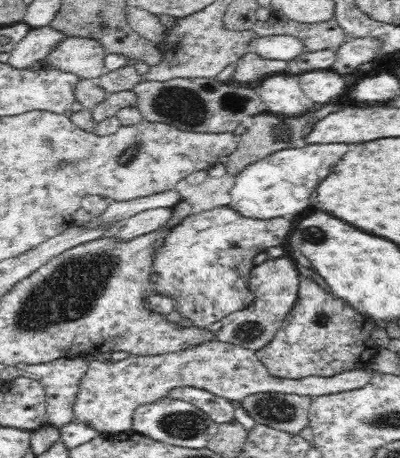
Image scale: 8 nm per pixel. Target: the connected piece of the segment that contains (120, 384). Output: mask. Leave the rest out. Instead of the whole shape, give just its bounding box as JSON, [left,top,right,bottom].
[74,339,375,435]

